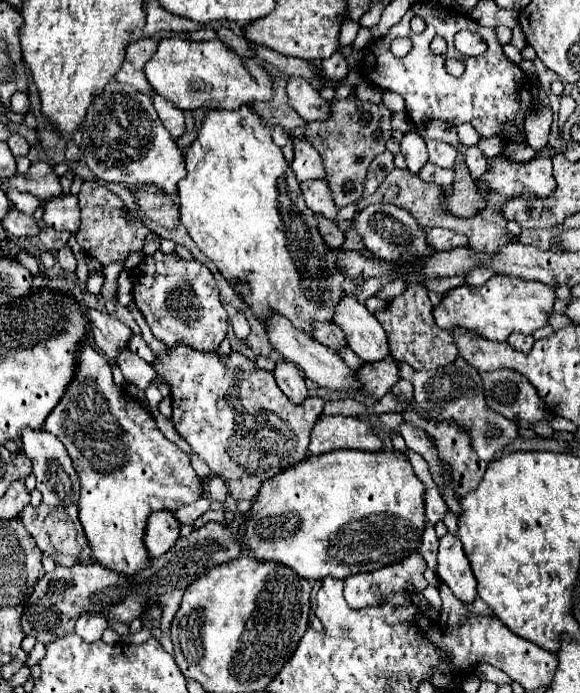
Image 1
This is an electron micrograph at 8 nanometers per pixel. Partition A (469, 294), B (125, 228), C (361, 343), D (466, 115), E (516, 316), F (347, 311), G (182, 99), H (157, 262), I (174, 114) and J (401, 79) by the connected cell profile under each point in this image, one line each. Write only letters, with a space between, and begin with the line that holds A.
A E
B
C F
D J
G
H
I

